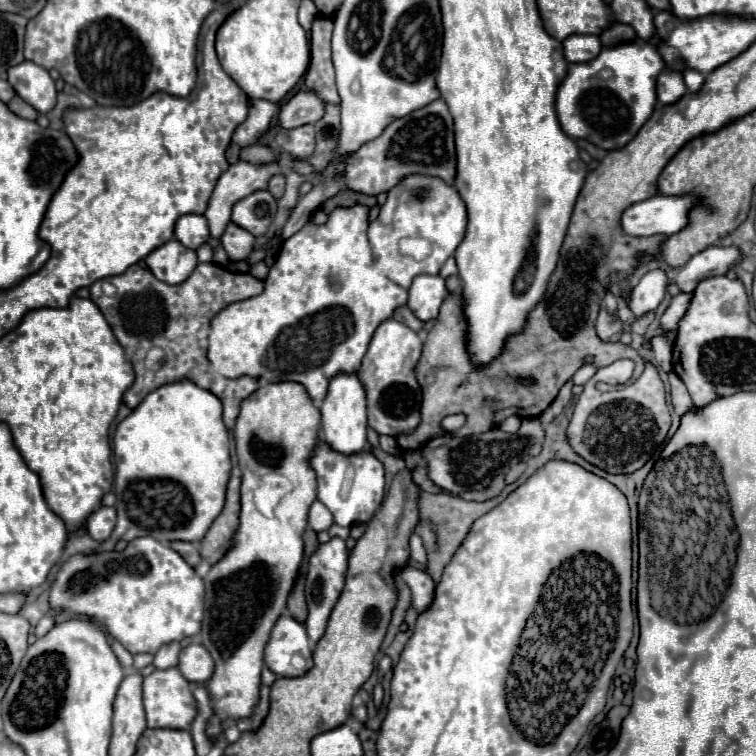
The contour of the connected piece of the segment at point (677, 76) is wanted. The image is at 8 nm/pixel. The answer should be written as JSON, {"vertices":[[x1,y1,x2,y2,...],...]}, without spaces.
{"vertices":[[664,69,658,77,658,101,668,105,672,101,678,101,686,93,686,83,680,71,676,69]]}

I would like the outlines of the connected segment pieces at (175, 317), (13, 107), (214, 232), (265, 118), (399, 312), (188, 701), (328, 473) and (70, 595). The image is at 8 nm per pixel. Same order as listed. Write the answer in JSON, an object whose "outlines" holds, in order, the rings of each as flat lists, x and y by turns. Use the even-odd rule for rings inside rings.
{"outlines":[[[198,263,192,275,180,285,162,283,140,265,132,265,122,275,96,281,90,287,90,299,104,313,118,343,126,349,136,371,136,381,124,395,126,407,134,409,148,393,156,391,162,385,188,379,198,387,212,391,222,401,224,425,232,431,240,403,260,387,260,379,246,375,238,379,224,379,212,371,206,357,210,321,224,307,256,297,262,293,262,289,264,283,254,279,250,273,232,273,216,263],[152,347,160,347,166,353,164,365,146,365,146,353]],[[12,97,12,101,8,103,8,109,12,111,12,113,16,113,18,117,24,117,24,119,30,119,30,121,34,121,36,119,36,109,32,109,24,99,20,99,20,97]],[[238,161,230,165,230,169,220,175,204,213,204,217,208,219,210,235,220,237,230,221,232,205,258,189,268,189,270,177,278,175,280,171,282,169,278,163,254,165,248,161]],[[250,99,248,101,248,117,244,123,240,123,232,135,232,141,240,147,246,147,250,143,256,143,258,137,268,129,270,119,280,109,278,103,264,101,264,99]],[[402,305,402,307,398,307,398,309,394,311,394,319,400,321,400,323,404,323,404,325,408,325,408,327,414,329,414,331,420,331,422,325,424,325,420,319,414,317,414,313,412,313,406,305]],[[178,667,164,671,156,669,152,675,144,677,144,709,150,729,190,729,194,717,198,715,196,699]],[[320,443,312,457,312,467,318,473,318,501,322,501,330,509,338,525,350,527,354,523,368,523,382,505,384,467,372,453,344,457,328,449,326,443]],[[138,537,124,551,72,555,58,569,48,601,56,613,86,615,98,621,132,655,154,655,170,641,182,641,200,633,204,581,174,549,152,537]]]}

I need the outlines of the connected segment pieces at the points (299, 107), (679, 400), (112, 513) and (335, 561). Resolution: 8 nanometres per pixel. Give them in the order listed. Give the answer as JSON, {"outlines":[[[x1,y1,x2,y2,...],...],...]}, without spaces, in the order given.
{"outlines":[[[308,89,298,91,278,113,278,125,282,129,294,129,300,125,316,123,324,115,324,103]],[[670,371,670,397,672,397,674,411,676,411,678,415,684,415,686,411,694,409,694,403,692,403,690,395,688,395,686,385,682,383,682,379,680,379,674,371]],[[100,507,88,519,88,533,96,541,106,541,116,525,116,509,114,507]],[[332,537,328,543,318,545,318,549,314,551,314,555,310,557,310,565,308,565,308,575,306,575,306,601,308,601,308,619,306,619,306,631,312,643,316,643,322,635,324,629,328,625,328,617,342,593,344,587,344,577,346,577,346,569,348,569,348,549,344,539,340,537]]]}

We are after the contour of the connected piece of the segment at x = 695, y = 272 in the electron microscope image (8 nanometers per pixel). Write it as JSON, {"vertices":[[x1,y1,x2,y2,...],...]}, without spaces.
{"vertices":[[708,247,696,253,676,275,674,283,678,287,690,287,690,293,696,285,712,275,724,275,732,265,740,261,740,251,736,247]]}

